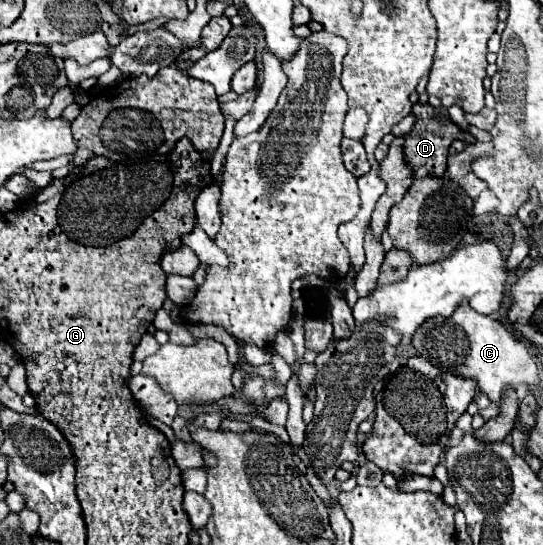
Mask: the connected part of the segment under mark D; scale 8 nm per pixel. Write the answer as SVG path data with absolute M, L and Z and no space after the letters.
M417 103L413 109L413 115L415 115L415 125L413 125L411 133L405 135L405 145L403 145L405 161L411 167L415 177L423 177L423 175L443 177L445 161L447 161L447 149L449 149L451 141L453 139L465 139L465 137L467 137L467 141L475 141L475 139L471 137L471 133L465 133L465 131L461 133L461 129L457 129L457 125L451 123L449 119L435 121L433 119L435 107L431 107L431 105L419 105Z

